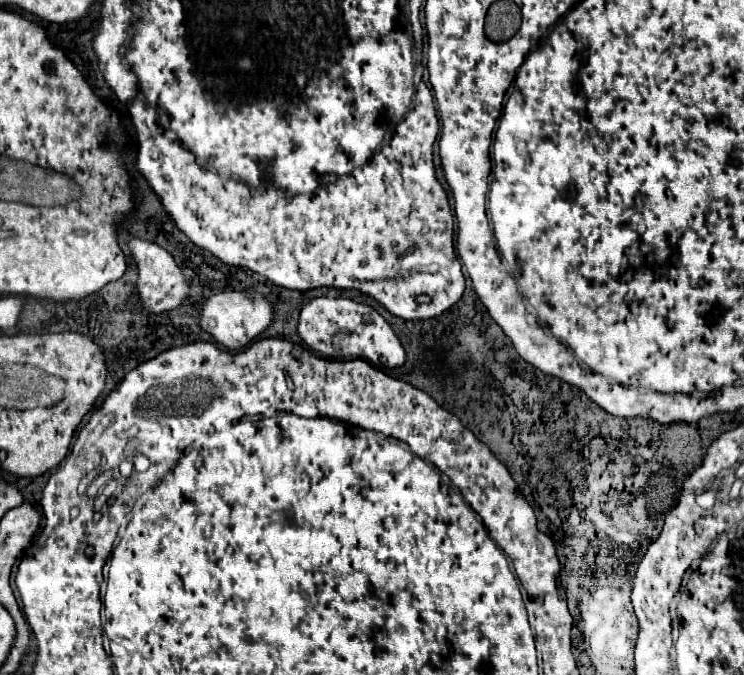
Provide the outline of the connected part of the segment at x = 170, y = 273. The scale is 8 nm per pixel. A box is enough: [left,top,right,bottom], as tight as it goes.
[129,240,191,314]

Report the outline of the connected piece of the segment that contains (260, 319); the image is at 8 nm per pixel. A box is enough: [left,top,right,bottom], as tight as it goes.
[201,292,275,350]

